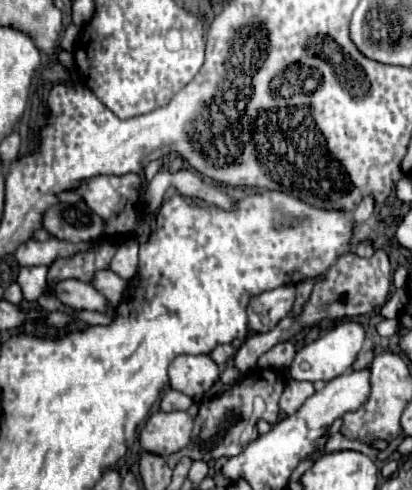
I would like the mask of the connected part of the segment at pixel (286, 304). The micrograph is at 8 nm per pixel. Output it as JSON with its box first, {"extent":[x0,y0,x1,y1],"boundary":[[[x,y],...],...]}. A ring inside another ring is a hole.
{"extent":[248,286,296,332],"boundary":[[[280,286],[250,298],[248,304],[250,330],[254,332],[272,330],[282,318],[286,318],[292,312],[294,300],[296,300],[296,286]]]}

